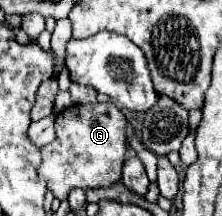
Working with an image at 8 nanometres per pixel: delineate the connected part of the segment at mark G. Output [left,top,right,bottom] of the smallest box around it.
[40,101,128,199]

